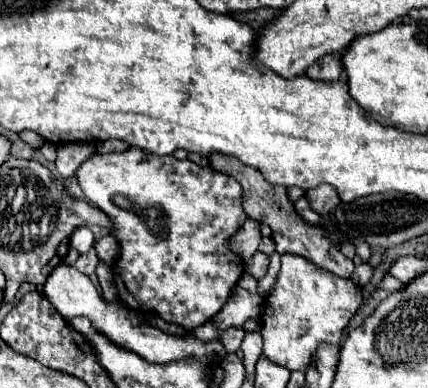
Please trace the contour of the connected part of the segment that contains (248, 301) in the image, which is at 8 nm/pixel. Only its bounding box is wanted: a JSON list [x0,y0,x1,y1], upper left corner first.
[189,287,263,341]

